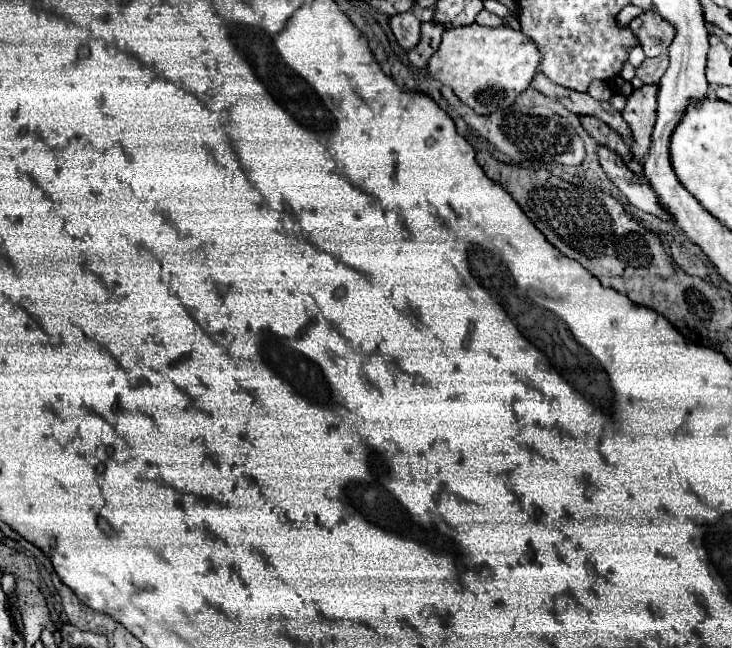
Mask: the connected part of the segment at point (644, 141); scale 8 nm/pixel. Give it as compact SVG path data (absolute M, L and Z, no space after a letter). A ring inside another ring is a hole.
M643 85L627 97L627 105L621 111L623 121L631 129L627 145L635 159L643 159L651 145L651 133L655 123L655 85Z

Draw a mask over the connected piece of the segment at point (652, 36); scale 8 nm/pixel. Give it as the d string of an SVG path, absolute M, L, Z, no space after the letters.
M655 11L641 13L631 21L629 27L647 57L657 57L667 53L667 47L675 37L675 29L669 23L663 23L663 19L655 15Z

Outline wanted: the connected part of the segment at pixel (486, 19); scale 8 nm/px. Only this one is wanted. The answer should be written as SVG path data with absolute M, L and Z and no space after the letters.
M483 9L483 11L477 15L475 21L477 21L479 25L487 25L487 27L501 27L501 25L503 25L503 19L497 17L495 13L489 13L487 9Z

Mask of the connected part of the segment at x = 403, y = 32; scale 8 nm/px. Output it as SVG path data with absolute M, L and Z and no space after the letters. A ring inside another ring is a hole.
M407 11L407 13L401 13L401 15L393 15L389 19L389 27L391 27L397 43L403 49L411 49L411 47L415 47L415 43L419 43L421 21L415 13Z

